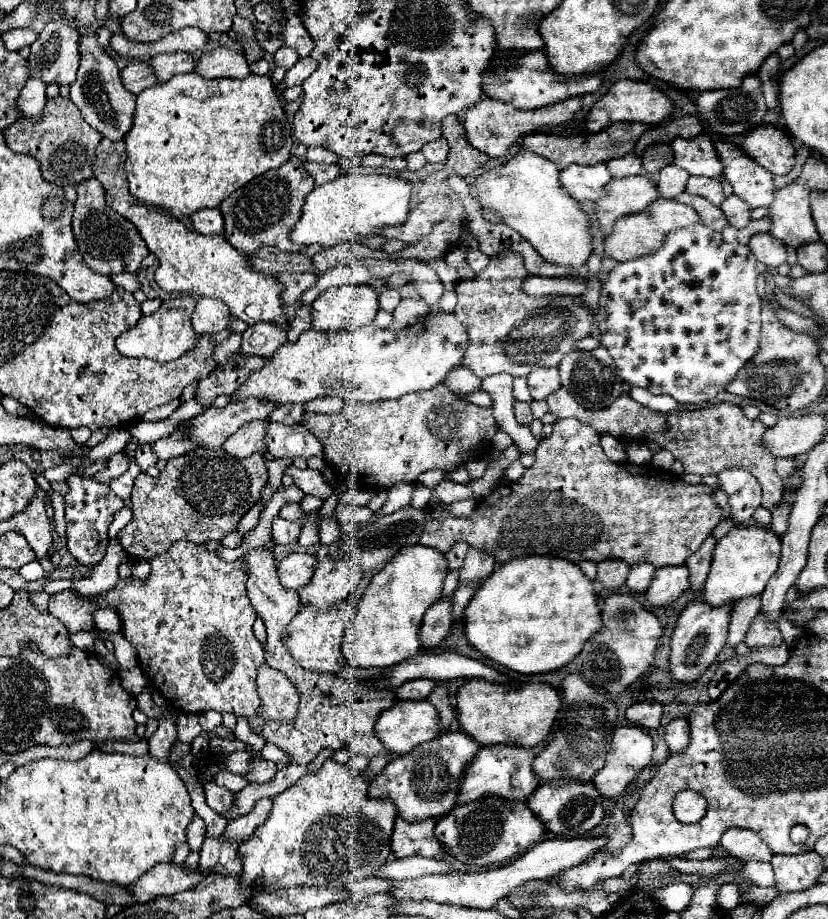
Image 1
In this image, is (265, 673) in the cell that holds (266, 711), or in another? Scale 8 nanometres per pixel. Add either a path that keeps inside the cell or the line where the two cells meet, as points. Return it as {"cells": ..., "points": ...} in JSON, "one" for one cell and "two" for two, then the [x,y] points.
{"cells":"one","points":[[268,710]]}

